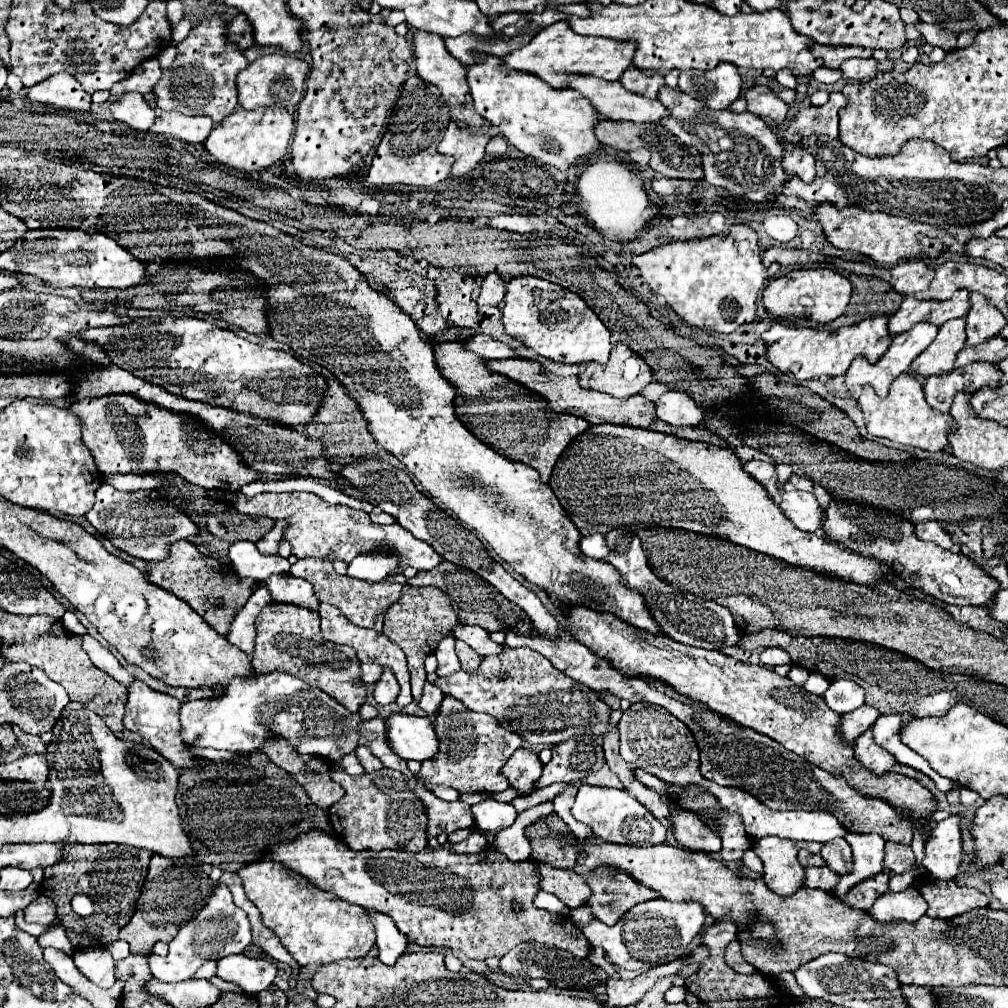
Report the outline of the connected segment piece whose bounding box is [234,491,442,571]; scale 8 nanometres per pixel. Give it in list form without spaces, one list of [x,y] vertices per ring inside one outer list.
[[[236,493],[234,507],[244,515],[254,517],[270,517],[274,521],[286,521],[288,527],[282,533],[282,539],[286,539],[292,547],[292,555],[298,559],[304,557],[318,557],[318,559],[330,559],[330,561],[344,561],[350,565],[350,561],[356,555],[370,553],[370,551],[388,551],[398,557],[400,567],[414,567],[416,571],[428,571],[434,569],[442,557],[424,541],[416,539],[410,531],[394,525],[374,525],[364,511],[356,511],[344,505],[330,505],[324,499],[312,495],[312,493],[260,493],[252,499],[246,499],[244,493]]]

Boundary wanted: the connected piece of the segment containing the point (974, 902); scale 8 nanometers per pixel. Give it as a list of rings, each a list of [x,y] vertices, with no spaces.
[[[924,873],[918,875],[912,883],[914,889],[922,893],[922,897],[928,903],[928,917],[934,919],[952,919],[956,915],[968,913],[978,907],[988,907],[990,899],[966,885],[958,885],[956,881],[936,881],[932,875]]]

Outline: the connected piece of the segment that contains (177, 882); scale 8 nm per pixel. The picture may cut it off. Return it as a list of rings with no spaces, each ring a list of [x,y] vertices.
[[[154,855],[150,859],[150,871],[136,905],[136,913],[132,915],[130,923],[120,931],[118,939],[126,941],[134,955],[152,953],[152,945],[156,941],[170,943],[176,937],[176,931],[180,931],[184,923],[194,919],[204,909],[204,903],[208,903],[212,895],[212,887],[214,883],[202,867],[174,865],[172,859]]]

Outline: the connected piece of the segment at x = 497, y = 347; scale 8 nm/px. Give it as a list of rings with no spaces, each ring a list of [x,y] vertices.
[[[472,335],[464,341],[464,347],[476,355],[480,355],[482,359],[506,359],[506,357],[514,357],[514,353],[500,341],[492,341],[492,337],[486,335]]]

